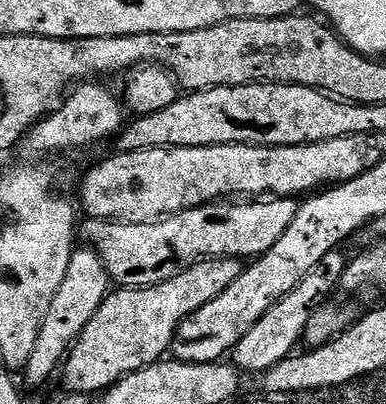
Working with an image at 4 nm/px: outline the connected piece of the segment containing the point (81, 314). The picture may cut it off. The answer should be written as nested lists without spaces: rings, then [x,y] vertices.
[[[94,249],[75,250],[72,261],[68,261],[68,273],[56,289],[56,297],[52,297],[52,305],[48,305],[48,317],[44,317],[44,325],[40,325],[40,337],[36,337],[36,345],[32,349],[32,357],[28,357],[28,365],[24,368],[26,383],[30,387],[42,387],[63,366],[70,353],[75,339],[80,337],[84,325],[96,317],[96,309],[112,290],[112,280],[104,261]]]

